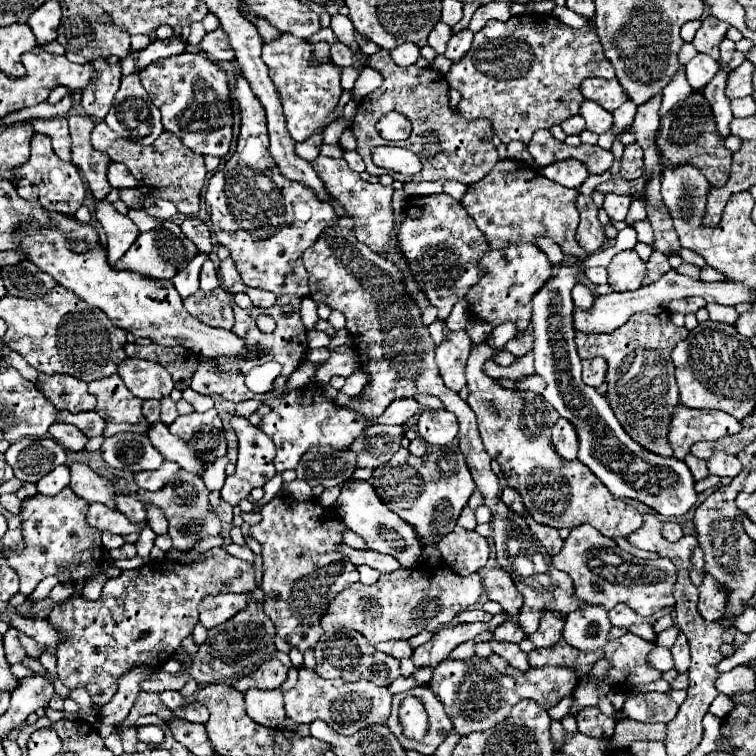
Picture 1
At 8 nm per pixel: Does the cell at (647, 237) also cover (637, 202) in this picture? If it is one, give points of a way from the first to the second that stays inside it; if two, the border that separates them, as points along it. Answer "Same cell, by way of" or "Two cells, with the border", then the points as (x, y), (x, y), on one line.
Two cells, with the border (633, 227), (634, 222), (641, 221), (647, 218)

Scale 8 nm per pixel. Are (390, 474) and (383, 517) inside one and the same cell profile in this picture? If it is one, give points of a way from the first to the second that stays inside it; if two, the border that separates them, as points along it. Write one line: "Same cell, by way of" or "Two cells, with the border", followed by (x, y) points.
Two cells, with the border (371, 481), (372, 485), (376, 488), (378, 497), (388, 506), (388, 509), (391, 509), (398, 517), (407, 521), (415, 529), (417, 538), (421, 542)

